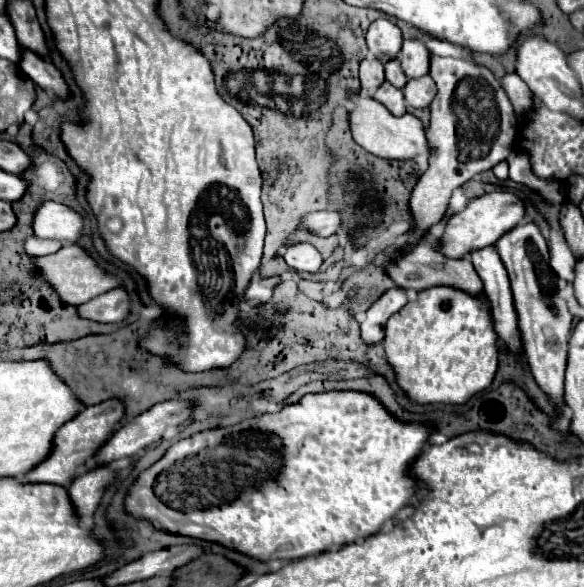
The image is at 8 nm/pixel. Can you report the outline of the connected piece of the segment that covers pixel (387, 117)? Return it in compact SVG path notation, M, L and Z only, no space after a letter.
M352 92L350 100L354 102L354 108L348 112L348 122L352 130L352 138L358 146L368 150L374 156L380 158L414 158L414 156L428 156L430 150L426 146L426 136L424 136L424 126L422 122L412 116L394 116L386 106L382 106L378 100L364 96L362 92Z

